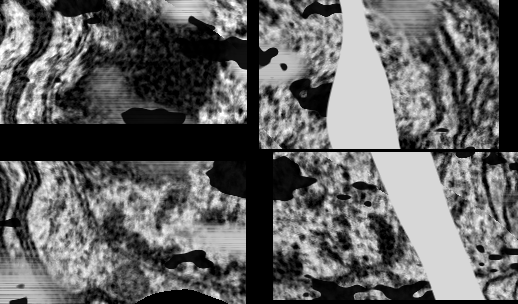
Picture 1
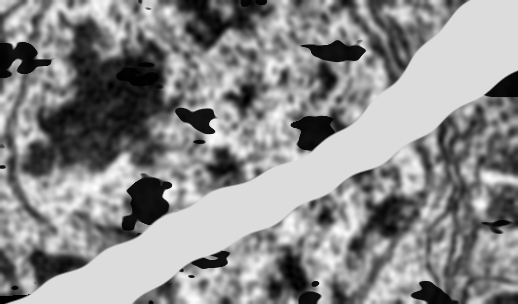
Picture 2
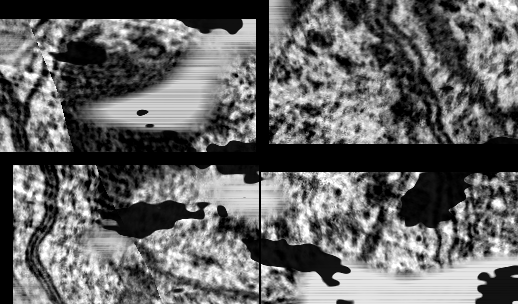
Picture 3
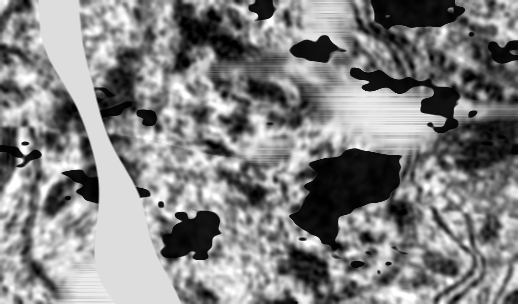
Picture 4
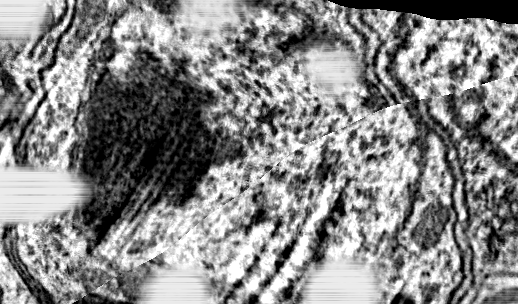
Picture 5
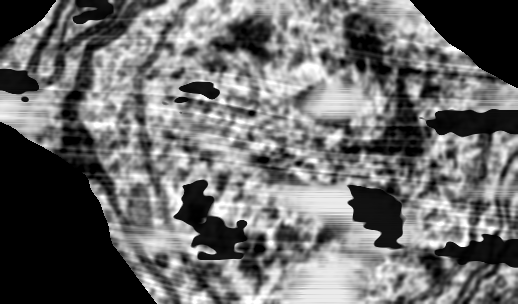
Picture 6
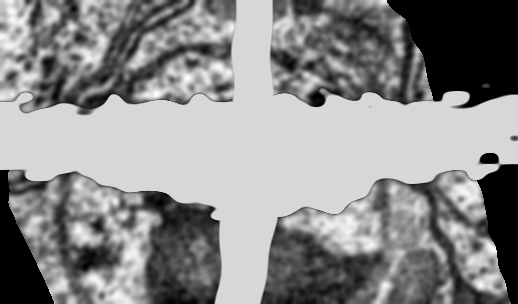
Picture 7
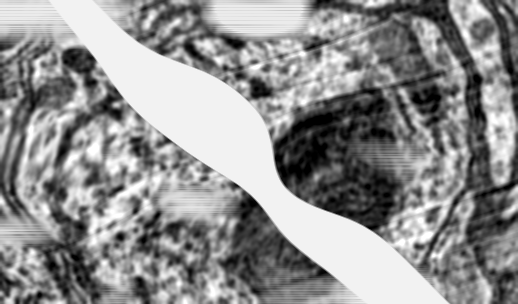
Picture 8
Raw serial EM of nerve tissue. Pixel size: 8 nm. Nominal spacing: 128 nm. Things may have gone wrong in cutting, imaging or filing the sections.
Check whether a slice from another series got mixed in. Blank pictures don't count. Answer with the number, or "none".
none

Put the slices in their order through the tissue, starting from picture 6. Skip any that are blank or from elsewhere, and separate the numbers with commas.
6, 4, 2, 1, 3, 5, 8, 7

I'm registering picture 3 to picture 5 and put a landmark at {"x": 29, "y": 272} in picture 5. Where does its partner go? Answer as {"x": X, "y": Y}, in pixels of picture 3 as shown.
{"x": 54, "y": 288}

